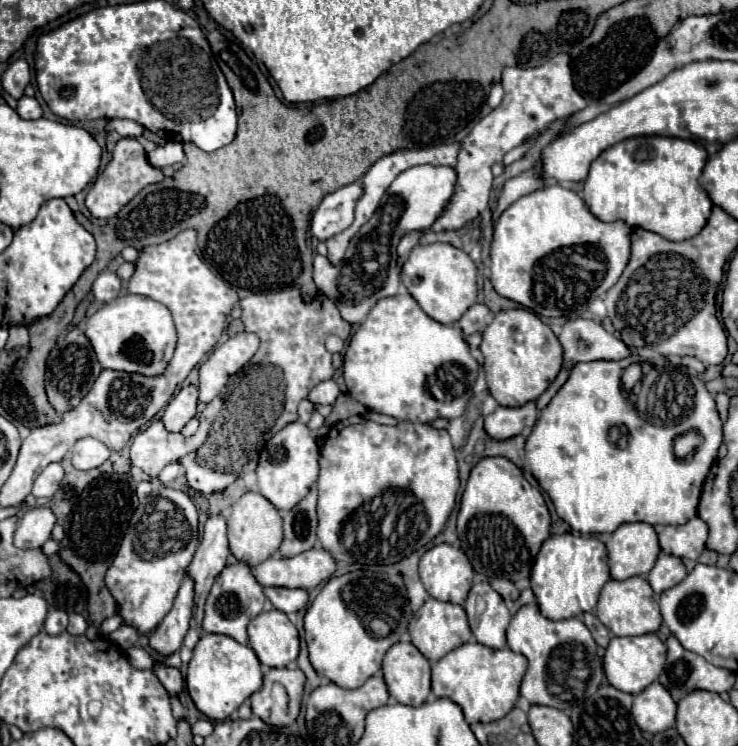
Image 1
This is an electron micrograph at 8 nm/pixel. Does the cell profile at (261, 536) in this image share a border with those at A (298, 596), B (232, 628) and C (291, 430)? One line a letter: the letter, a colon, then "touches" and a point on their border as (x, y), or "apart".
A: apart
B: touches (246, 563)
C: touches (267, 499)

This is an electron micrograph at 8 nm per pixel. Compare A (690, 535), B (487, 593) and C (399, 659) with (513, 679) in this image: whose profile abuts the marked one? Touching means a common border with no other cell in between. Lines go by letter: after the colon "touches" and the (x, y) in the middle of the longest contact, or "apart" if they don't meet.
A: apart
B: touches (487, 645)
C: touches (431, 676)

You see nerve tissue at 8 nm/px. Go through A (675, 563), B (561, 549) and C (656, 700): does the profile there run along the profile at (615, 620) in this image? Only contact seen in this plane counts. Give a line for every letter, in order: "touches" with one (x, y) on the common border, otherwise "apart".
A: touches (650, 586)
B: touches (599, 594)
C: apart

